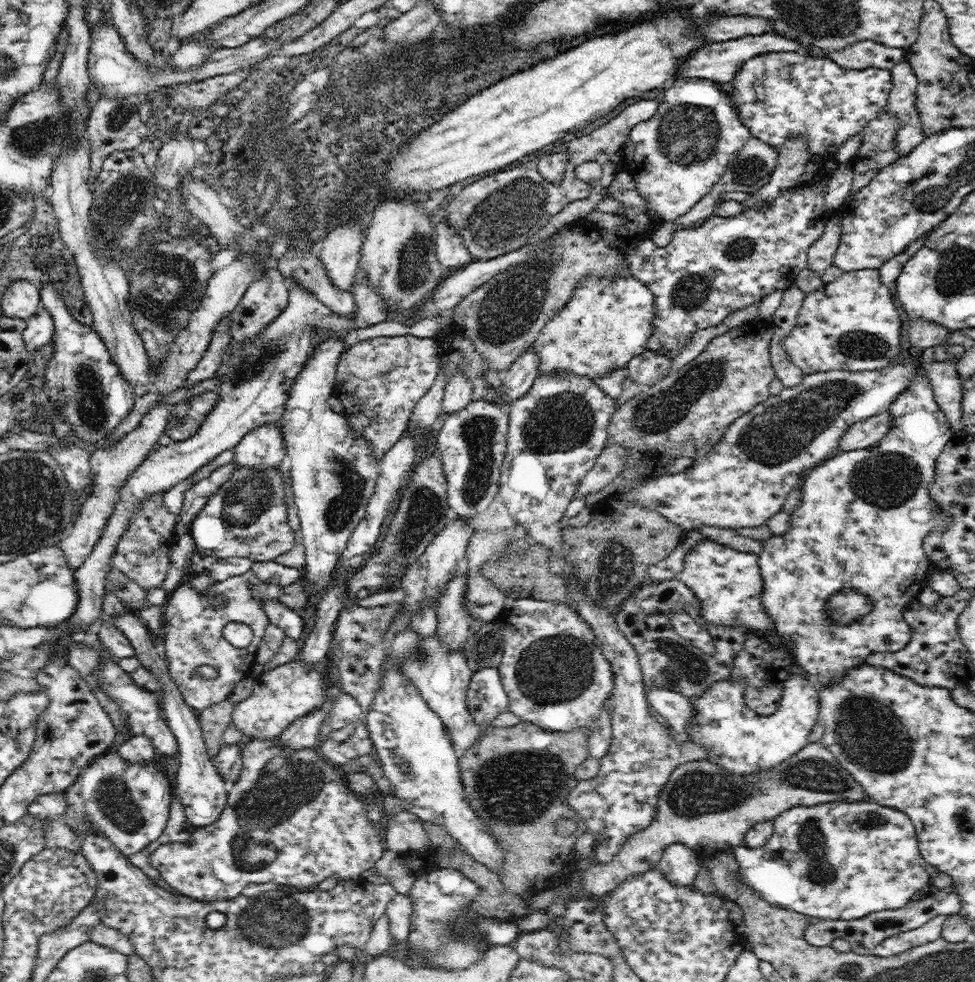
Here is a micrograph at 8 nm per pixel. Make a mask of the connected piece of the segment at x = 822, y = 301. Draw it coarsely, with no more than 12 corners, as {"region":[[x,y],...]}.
{"region":[[878,269],[805,294],[782,340],[805,375],[884,368],[902,320]]}

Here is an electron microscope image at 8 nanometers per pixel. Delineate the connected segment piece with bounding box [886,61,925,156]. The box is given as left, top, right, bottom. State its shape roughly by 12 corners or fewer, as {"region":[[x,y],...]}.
{"region":[[909,61],[891,68],[886,110],[901,124],[904,156],[925,140],[916,110],[917,76]]}

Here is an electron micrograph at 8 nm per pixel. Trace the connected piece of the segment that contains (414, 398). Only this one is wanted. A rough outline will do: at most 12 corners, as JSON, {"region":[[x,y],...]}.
{"region":[[432,337],[340,355],[333,396],[378,461],[438,370]]}

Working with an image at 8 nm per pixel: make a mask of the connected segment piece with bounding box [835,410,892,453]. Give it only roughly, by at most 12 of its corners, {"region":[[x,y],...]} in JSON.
{"region":[[890,411],[852,422],[835,452],[867,449],[892,426]]}

